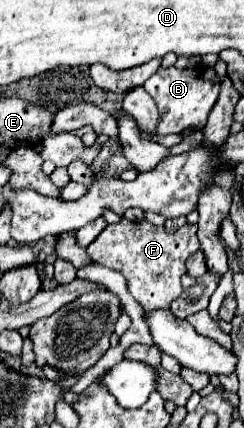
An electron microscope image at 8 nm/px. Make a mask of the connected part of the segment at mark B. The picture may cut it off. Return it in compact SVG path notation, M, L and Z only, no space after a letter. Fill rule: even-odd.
M161 67L155 75L151 75L143 83L143 89L153 97L161 113L159 135L183 133L187 129L203 131L207 117L217 101L219 87L221 87L221 79L211 67L193 67L193 69L177 69L177 67L163 69Z

